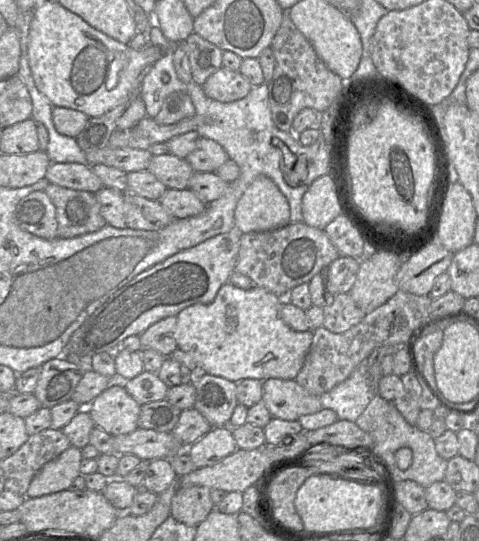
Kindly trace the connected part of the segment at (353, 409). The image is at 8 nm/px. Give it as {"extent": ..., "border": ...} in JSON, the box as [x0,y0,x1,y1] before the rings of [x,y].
{"extent":[319,359,375,422],"border":[[[365,359],[344,381],[319,398],[322,408],[333,410],[339,420],[355,422],[375,395]]]}

